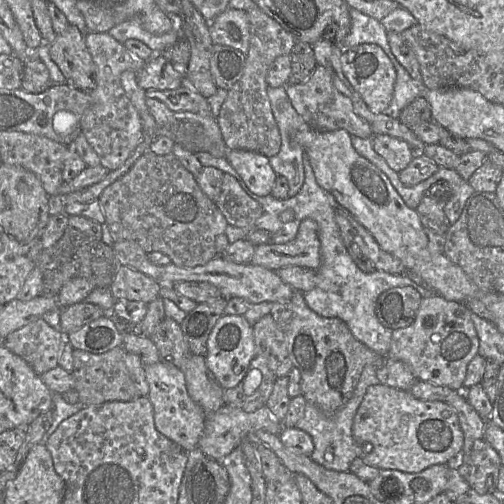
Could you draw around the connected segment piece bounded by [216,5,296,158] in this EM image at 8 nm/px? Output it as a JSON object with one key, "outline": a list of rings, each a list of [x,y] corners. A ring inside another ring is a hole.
{"outline":[[[257,5],[247,10],[250,43],[242,76],[228,91],[216,118],[229,150],[248,150],[270,158],[281,148],[281,135],[268,98],[266,76],[272,62],[281,55],[290,55],[296,41],[277,21]]]}

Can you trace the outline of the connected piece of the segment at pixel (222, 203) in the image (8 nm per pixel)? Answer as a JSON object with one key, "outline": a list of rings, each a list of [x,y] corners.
{"outline":[[[228,173],[223,175],[221,192],[214,204],[229,225],[239,228],[252,227],[263,214],[262,206]]]}

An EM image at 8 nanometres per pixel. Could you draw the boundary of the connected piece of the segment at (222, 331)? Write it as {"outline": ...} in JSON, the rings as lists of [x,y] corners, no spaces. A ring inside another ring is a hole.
{"outline":[[[223,314],[208,337],[204,356],[206,365],[218,384],[224,390],[236,387],[247,374],[250,363],[255,357],[253,327],[244,316]]]}

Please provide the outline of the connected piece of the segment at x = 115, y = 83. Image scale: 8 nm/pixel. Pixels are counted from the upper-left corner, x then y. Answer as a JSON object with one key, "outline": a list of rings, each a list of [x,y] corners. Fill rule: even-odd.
{"outline":[[[88,32],[86,34],[86,45],[97,66],[97,85],[89,92],[91,104],[82,118],[82,134],[99,156],[100,165],[112,172],[124,164],[143,138],[142,120],[122,87],[121,74],[126,70],[138,72],[146,61],[131,53],[123,43],[117,41],[108,32]]]}

